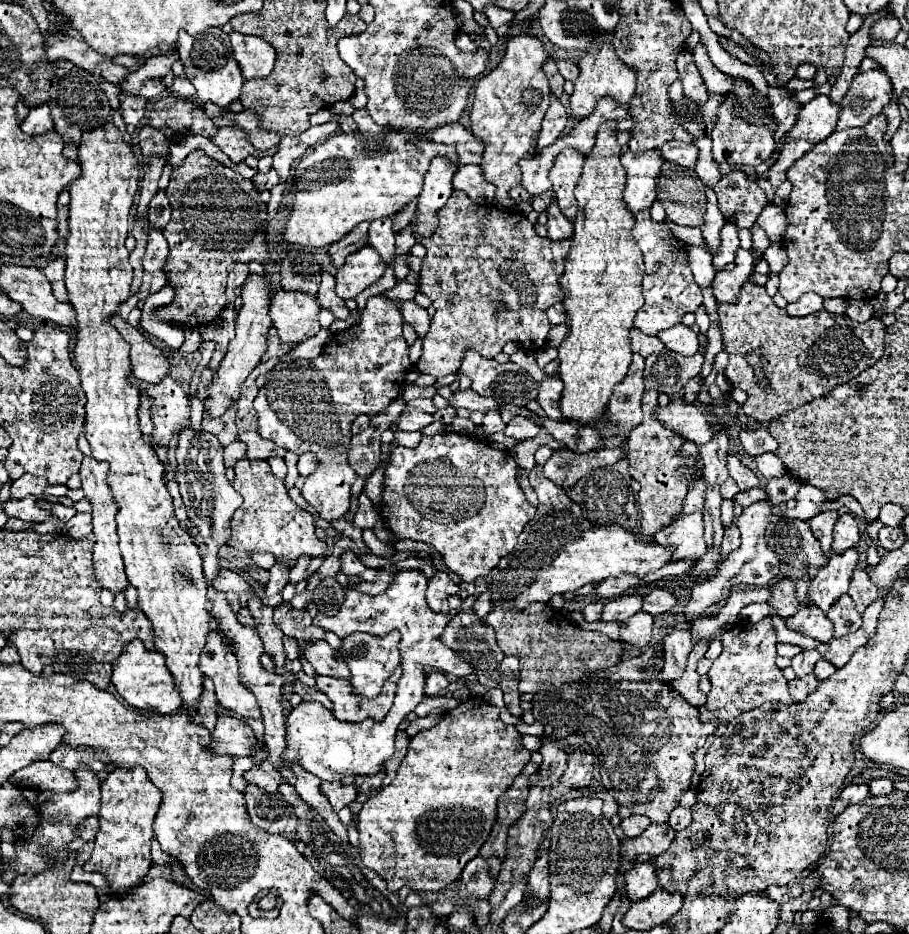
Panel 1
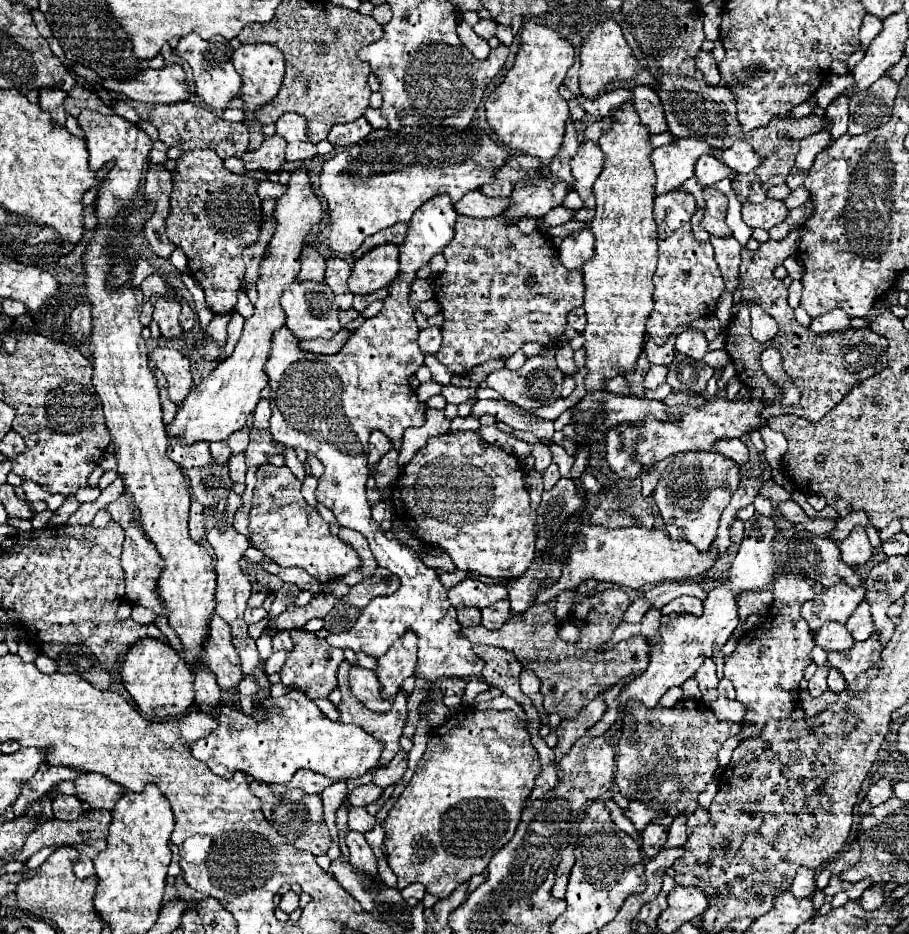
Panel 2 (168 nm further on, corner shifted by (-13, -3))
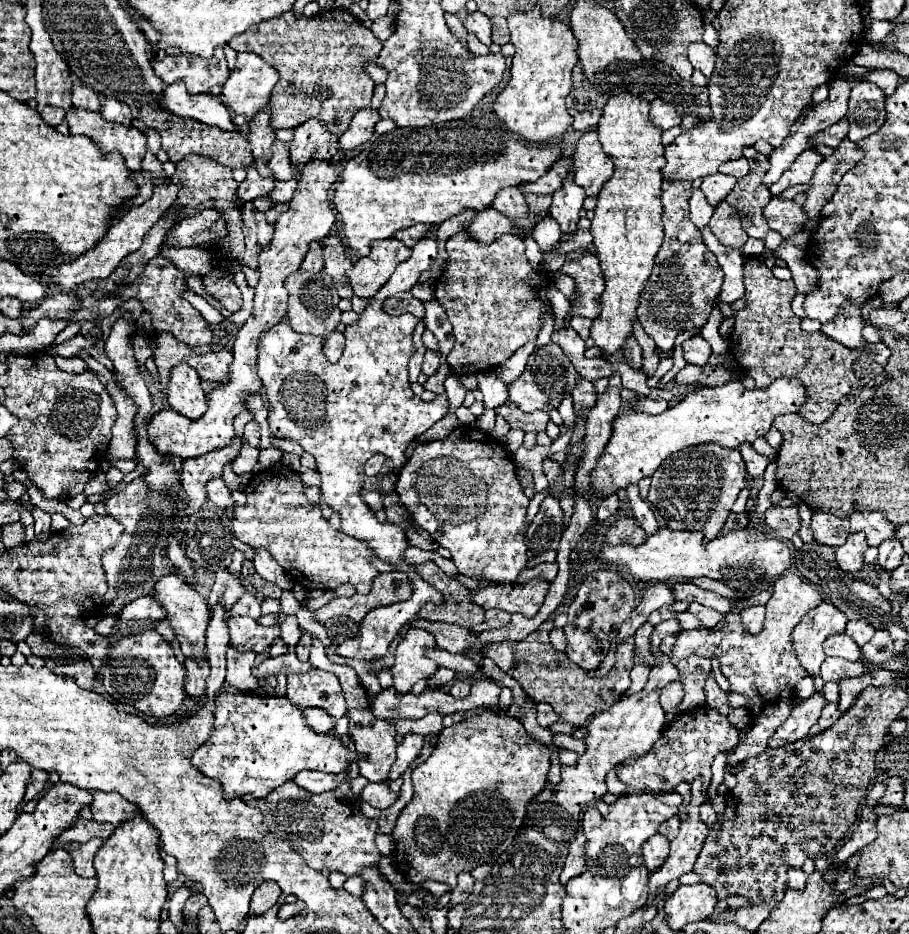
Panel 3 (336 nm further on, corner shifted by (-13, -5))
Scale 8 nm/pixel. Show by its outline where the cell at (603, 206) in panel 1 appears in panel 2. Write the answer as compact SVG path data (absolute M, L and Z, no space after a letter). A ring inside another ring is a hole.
M630 101L622 103L620 107L610 111L610 117L616 117L616 125L600 137L600 147L606 155L604 171L594 183L594 195L596 195L596 215L590 221L590 231L596 241L594 257L582 267L584 275L584 311L588 317L586 331L582 333L586 337L584 349L586 349L586 389L598 391L604 387L604 383L616 375L628 375L636 367L636 359L644 349L644 323L654 309L652 303L652 275L658 263L656 249L658 249L658 233L656 233L656 221L652 215L654 209L654 169L652 169L652 145L650 145L650 133L640 123L640 117Z

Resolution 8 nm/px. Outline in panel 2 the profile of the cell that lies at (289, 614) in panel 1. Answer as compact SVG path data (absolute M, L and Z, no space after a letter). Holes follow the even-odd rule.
M292 629L290 635L294 639L294 649L290 651L280 671L282 685L288 689L296 687L304 691L310 699L328 699L328 695L338 687L336 671L338 671L338 665L344 661L344 651L332 649L324 639L318 639L314 633L306 633L302 629Z

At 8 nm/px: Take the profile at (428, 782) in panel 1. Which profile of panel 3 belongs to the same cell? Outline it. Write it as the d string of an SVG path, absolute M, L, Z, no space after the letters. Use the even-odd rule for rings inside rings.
M492 711L472 715L442 729L432 755L412 771L414 797L398 815L392 831L396 841L394 857L402 875L412 883L432 879L454 889L458 873L472 871L482 863L494 863L496 855L502 855L512 845L530 799L544 789L550 769L548 757L550 751L542 743L536 743L518 719L500 717Z

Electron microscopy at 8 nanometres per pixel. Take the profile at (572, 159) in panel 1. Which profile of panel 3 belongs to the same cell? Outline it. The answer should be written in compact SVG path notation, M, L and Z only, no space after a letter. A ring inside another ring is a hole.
M586 131L574 151L574 181L584 187L586 197L598 197L604 181L612 177L612 159L604 153L596 131Z

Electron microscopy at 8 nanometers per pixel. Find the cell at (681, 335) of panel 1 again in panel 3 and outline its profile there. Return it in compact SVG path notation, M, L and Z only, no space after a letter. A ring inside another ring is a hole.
M694 335L690 339L686 339L682 343L682 349L684 349L684 359L686 363L692 363L692 365L704 365L710 357L710 345L700 337L700 335Z

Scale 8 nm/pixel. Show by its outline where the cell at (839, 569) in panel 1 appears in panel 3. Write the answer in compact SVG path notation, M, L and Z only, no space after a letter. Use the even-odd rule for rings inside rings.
M824 601L818 607L810 609L802 617L802 621L794 627L792 639L796 655L804 665L804 669L808 671L808 675L814 677L820 673L820 665L826 659L822 651L824 639L832 633L842 633L846 623L848 623L846 615L840 609L836 609L832 603Z

